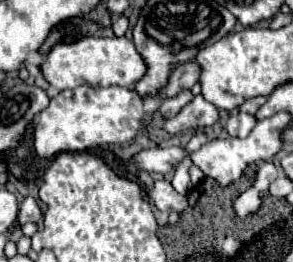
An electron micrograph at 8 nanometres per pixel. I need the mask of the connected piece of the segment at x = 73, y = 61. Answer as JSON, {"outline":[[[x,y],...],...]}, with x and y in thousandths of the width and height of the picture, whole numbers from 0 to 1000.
{"outline":[[[297,137],[253,164],[198,164],[171,187],[157,210],[143,256],[137,256],[150,302],[191,332],[198,347],[218,340],[253,340],[266,324],[314,324],[314,332],[375,332],[375,324],[410,324],[410,332],[451,332],[464,302],[478,302],[498,271],[491,233],[464,202],[457,172],[430,141],[362,141]]]}

